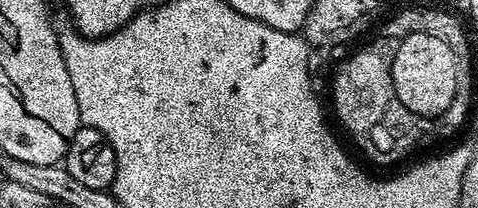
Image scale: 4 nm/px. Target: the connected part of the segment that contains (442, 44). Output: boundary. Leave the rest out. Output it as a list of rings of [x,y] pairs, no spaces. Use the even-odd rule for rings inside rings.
[[[407,33],[397,42],[392,63],[392,83],[398,102],[422,117],[446,113],[456,95],[456,55],[444,38],[434,33]]]

